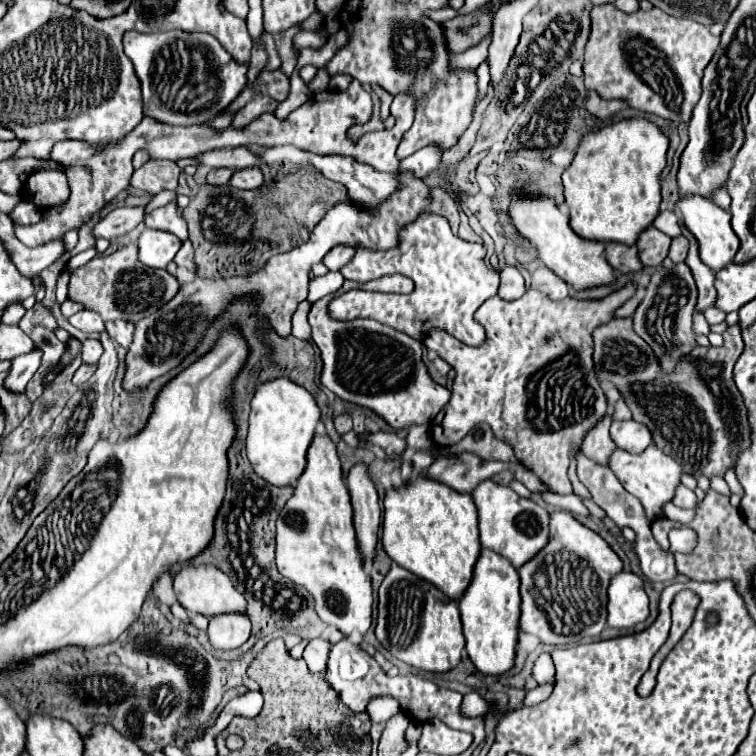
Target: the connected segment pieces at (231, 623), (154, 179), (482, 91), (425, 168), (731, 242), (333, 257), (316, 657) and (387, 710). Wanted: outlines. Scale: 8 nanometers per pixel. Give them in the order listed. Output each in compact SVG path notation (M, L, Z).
M214 615L208 623L208 637L216 649L236 649L250 637L248 615Z
M150 159L140 169L134 171L134 175L130 179L130 185L134 189L142 189L146 193L156 195L156 193L160 193L164 189L176 189L180 171L182 169L174 161Z
M482 63L478 69L478 95L476 95L476 103L480 103L486 93L488 93L488 83L490 83L490 75L488 75L488 65Z
M432 145L402 159L396 173L412 173L416 175L416 179L426 179L432 171L438 169L438 165L440 165L440 151Z
M700 195L680 197L676 201L676 211L680 213L680 219L686 225L686 229L696 237L698 247L700 247L700 259L702 259L704 265L708 265L714 271L720 271L722 267L726 267L728 263L732 263L732 259L734 259L740 243L736 239L736 233L732 231L730 213L728 211L724 211L722 207L718 207L712 199L700 197Z
M334 247L326 257L324 257L324 265L330 269L330 271L340 271L346 263L352 261L352 255L354 255L354 249L352 247Z
M312 639L308 643L308 647L304 649L304 661L308 663L308 669L312 673L318 673L318 671L326 669L328 651L330 651L330 643L326 639Z
M384 695L384 697L372 699L368 703L366 713L370 715L372 723L386 723L398 709L400 709L400 703L396 703L396 699L392 699L390 695Z

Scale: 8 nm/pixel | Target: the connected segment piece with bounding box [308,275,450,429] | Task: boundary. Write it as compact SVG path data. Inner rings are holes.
M388 275L368 283L344 281L342 289L334 295L326 295L316 301L308 313L308 323L312 327L314 343L322 355L322 375L320 381L336 397L368 407L394 429L406 429L414 423L430 423L450 399L450 391L428 375L428 367L422 361L424 343L412 339L410 335L396 331L388 325L382 325L372 319L354 319L354 321L336 321L328 313L328 303L350 289L368 289L382 293L412 293L414 283L402 275Z

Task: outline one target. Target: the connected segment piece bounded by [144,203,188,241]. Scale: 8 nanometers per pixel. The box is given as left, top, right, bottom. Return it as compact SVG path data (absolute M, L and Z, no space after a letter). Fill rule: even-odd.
M168 203L166 207L154 209L152 213L146 215L144 223L146 223L146 227L150 227L150 229L174 233L180 241L186 241L186 239L188 239L186 221L184 221L180 209L176 207L176 203Z

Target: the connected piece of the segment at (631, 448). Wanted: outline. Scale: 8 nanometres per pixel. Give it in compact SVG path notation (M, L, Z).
M612 421L610 435L618 449L624 449L628 453L640 453L644 447L652 443L652 435L646 425L636 421Z

